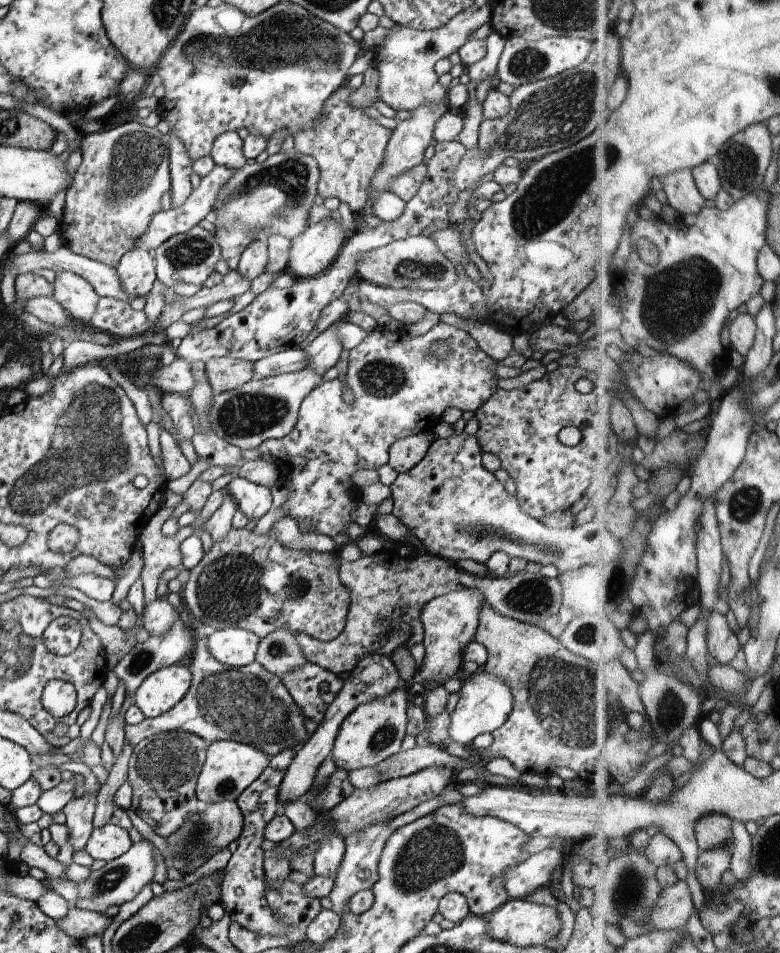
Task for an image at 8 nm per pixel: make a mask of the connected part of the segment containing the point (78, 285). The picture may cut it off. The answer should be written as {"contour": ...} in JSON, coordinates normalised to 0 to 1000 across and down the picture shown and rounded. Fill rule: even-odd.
{"contour":[[[85,283],[68,284],[71,292],[67,292],[69,295],[69,311],[67,313],[92,334],[97,334],[97,336],[103,336],[103,338],[114,342],[129,312],[118,302],[118,298],[110,296],[100,288]]]}

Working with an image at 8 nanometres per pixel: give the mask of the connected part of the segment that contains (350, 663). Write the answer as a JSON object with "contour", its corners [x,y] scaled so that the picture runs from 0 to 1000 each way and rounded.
{"contour":[[[488,576],[482,581],[465,582],[454,590],[440,589],[435,593],[436,611],[446,617],[450,629],[440,663],[426,673],[405,672],[400,667],[385,664],[379,666],[379,674],[387,686],[392,688],[392,693],[431,708],[440,705],[449,706],[469,686],[490,685],[501,689],[503,684],[510,678],[523,678],[526,681],[531,676],[544,674],[544,659],[540,653],[541,638],[550,632],[588,617],[588,600],[590,597],[582,591],[546,579],[537,579],[531,584],[517,586],[510,577]]]}

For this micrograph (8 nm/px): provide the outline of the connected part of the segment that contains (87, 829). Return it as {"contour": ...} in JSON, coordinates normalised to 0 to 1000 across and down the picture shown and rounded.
{"contour":[[[110,830],[108,835],[90,839],[81,850],[90,878],[88,884],[95,890],[95,895],[110,891],[113,881],[115,881],[121,870],[119,857],[124,844],[123,839],[123,831]]]}

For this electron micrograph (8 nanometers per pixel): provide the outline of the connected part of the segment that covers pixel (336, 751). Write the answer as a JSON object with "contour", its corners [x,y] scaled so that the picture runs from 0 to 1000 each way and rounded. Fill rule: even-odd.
{"contour":[[[514,712],[513,722],[508,720],[497,730],[459,741],[459,743],[456,743],[454,747],[451,747],[446,753],[438,758],[438,762],[436,762],[436,766],[433,766],[433,772],[431,772],[431,779],[428,779],[428,785],[426,785],[424,789],[428,802],[435,806],[441,806],[441,808],[454,809],[455,807],[468,805],[482,805],[492,800],[492,797],[500,795],[500,793],[513,790],[515,779],[522,770],[522,744],[524,739],[524,729],[526,722],[523,724],[522,721],[521,728],[521,716]]]}

